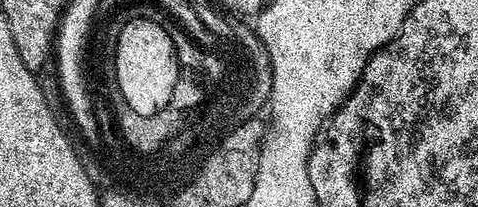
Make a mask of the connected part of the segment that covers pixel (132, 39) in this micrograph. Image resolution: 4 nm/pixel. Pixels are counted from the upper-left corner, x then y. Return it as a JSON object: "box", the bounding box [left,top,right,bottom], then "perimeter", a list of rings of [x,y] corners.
{"box":[119,18,176,114],"perimeter":[[[139,18],[119,36],[119,90],[125,91],[127,106],[137,108],[137,112],[148,114],[158,108],[168,98],[173,85],[173,60],[176,50],[170,45],[168,34],[157,22],[144,24]]]}

